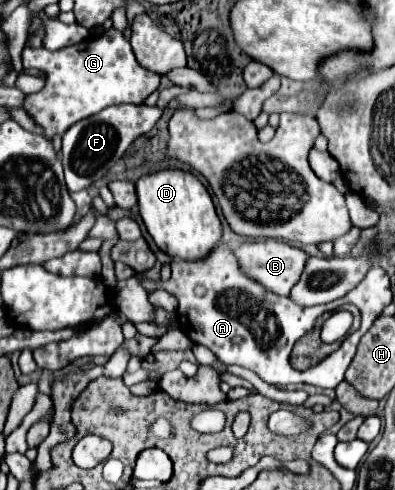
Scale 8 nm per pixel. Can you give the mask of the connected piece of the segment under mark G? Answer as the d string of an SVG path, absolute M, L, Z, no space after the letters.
M114 28L98 38L90 38L88 42L80 42L58 52L24 48L22 64L24 68L38 68L48 74L44 88L24 98L24 110L44 130L46 140L62 136L72 124L94 116L106 106L122 102L142 104L160 84L160 76L136 62L128 38Z

